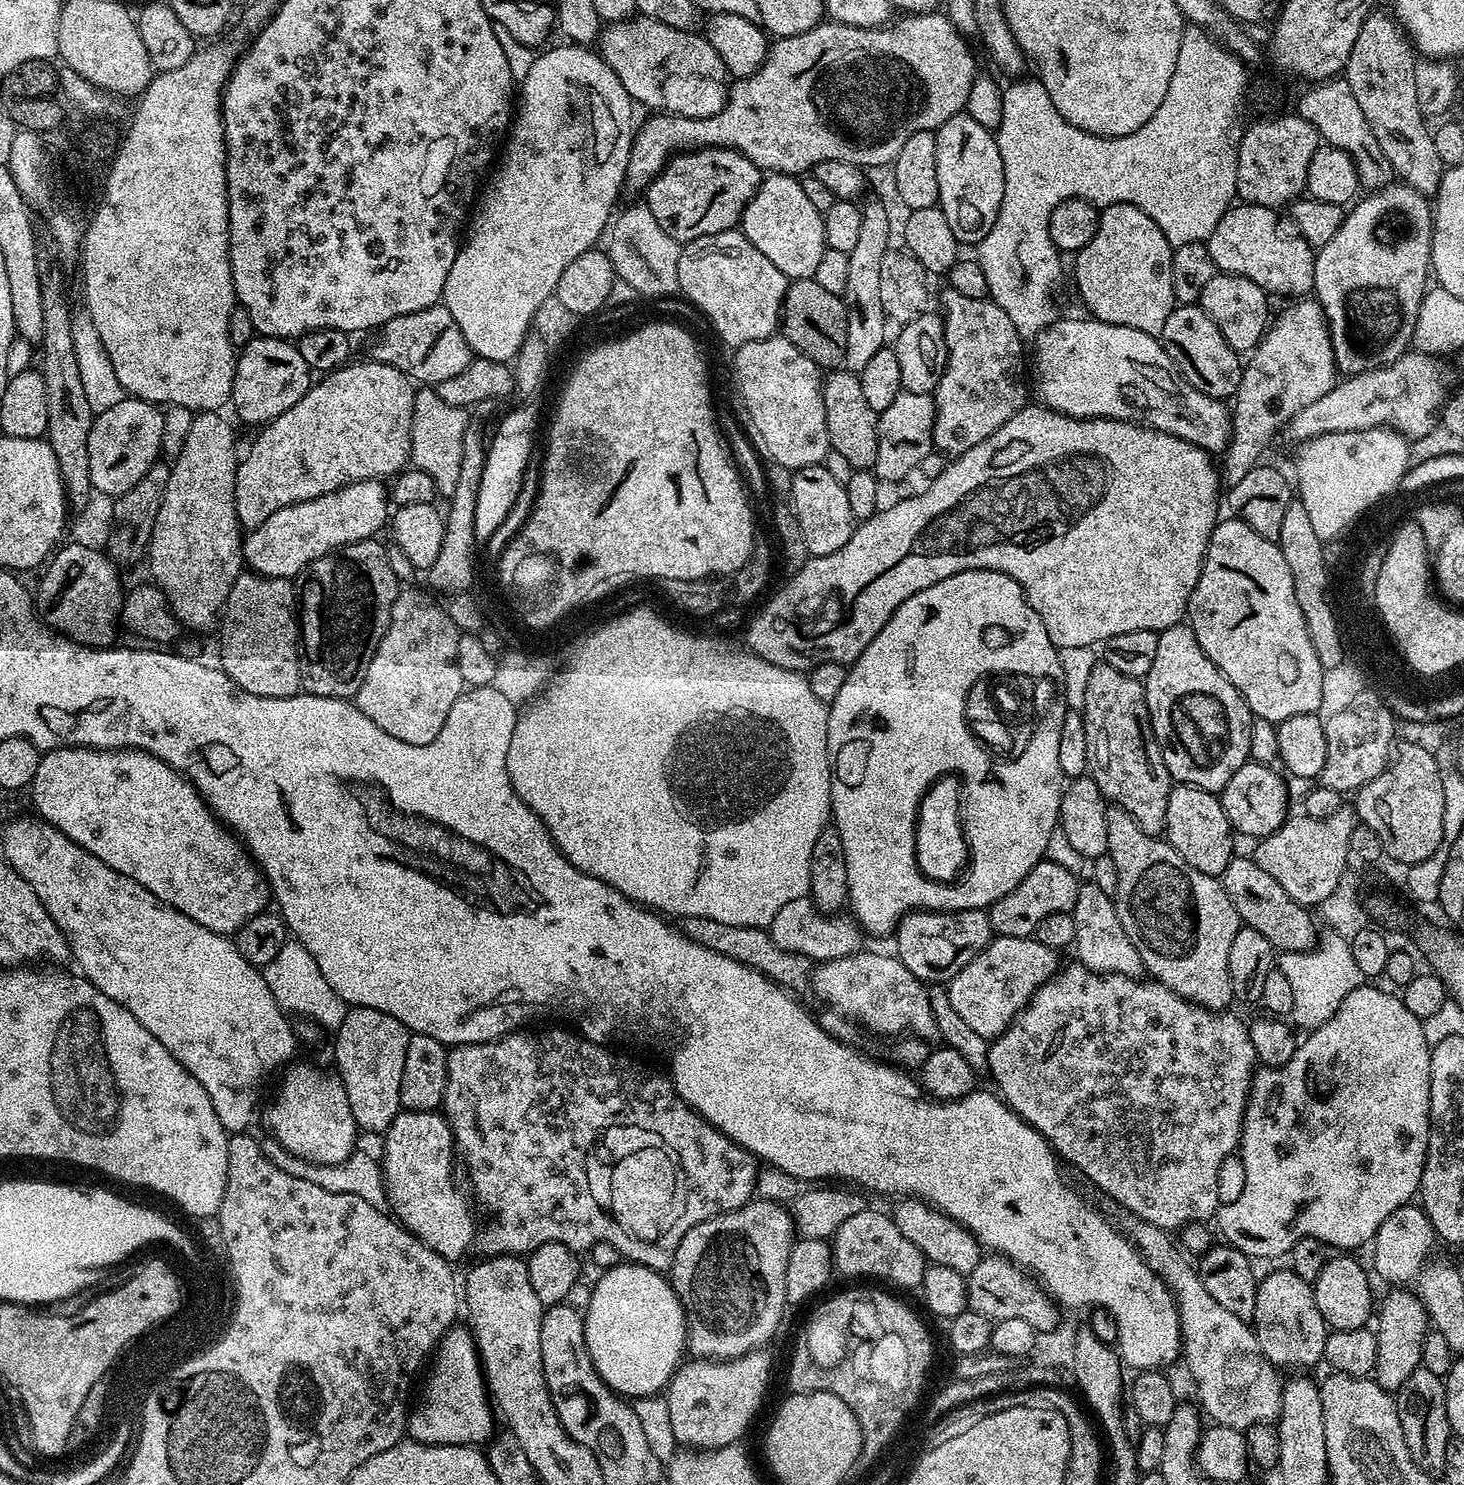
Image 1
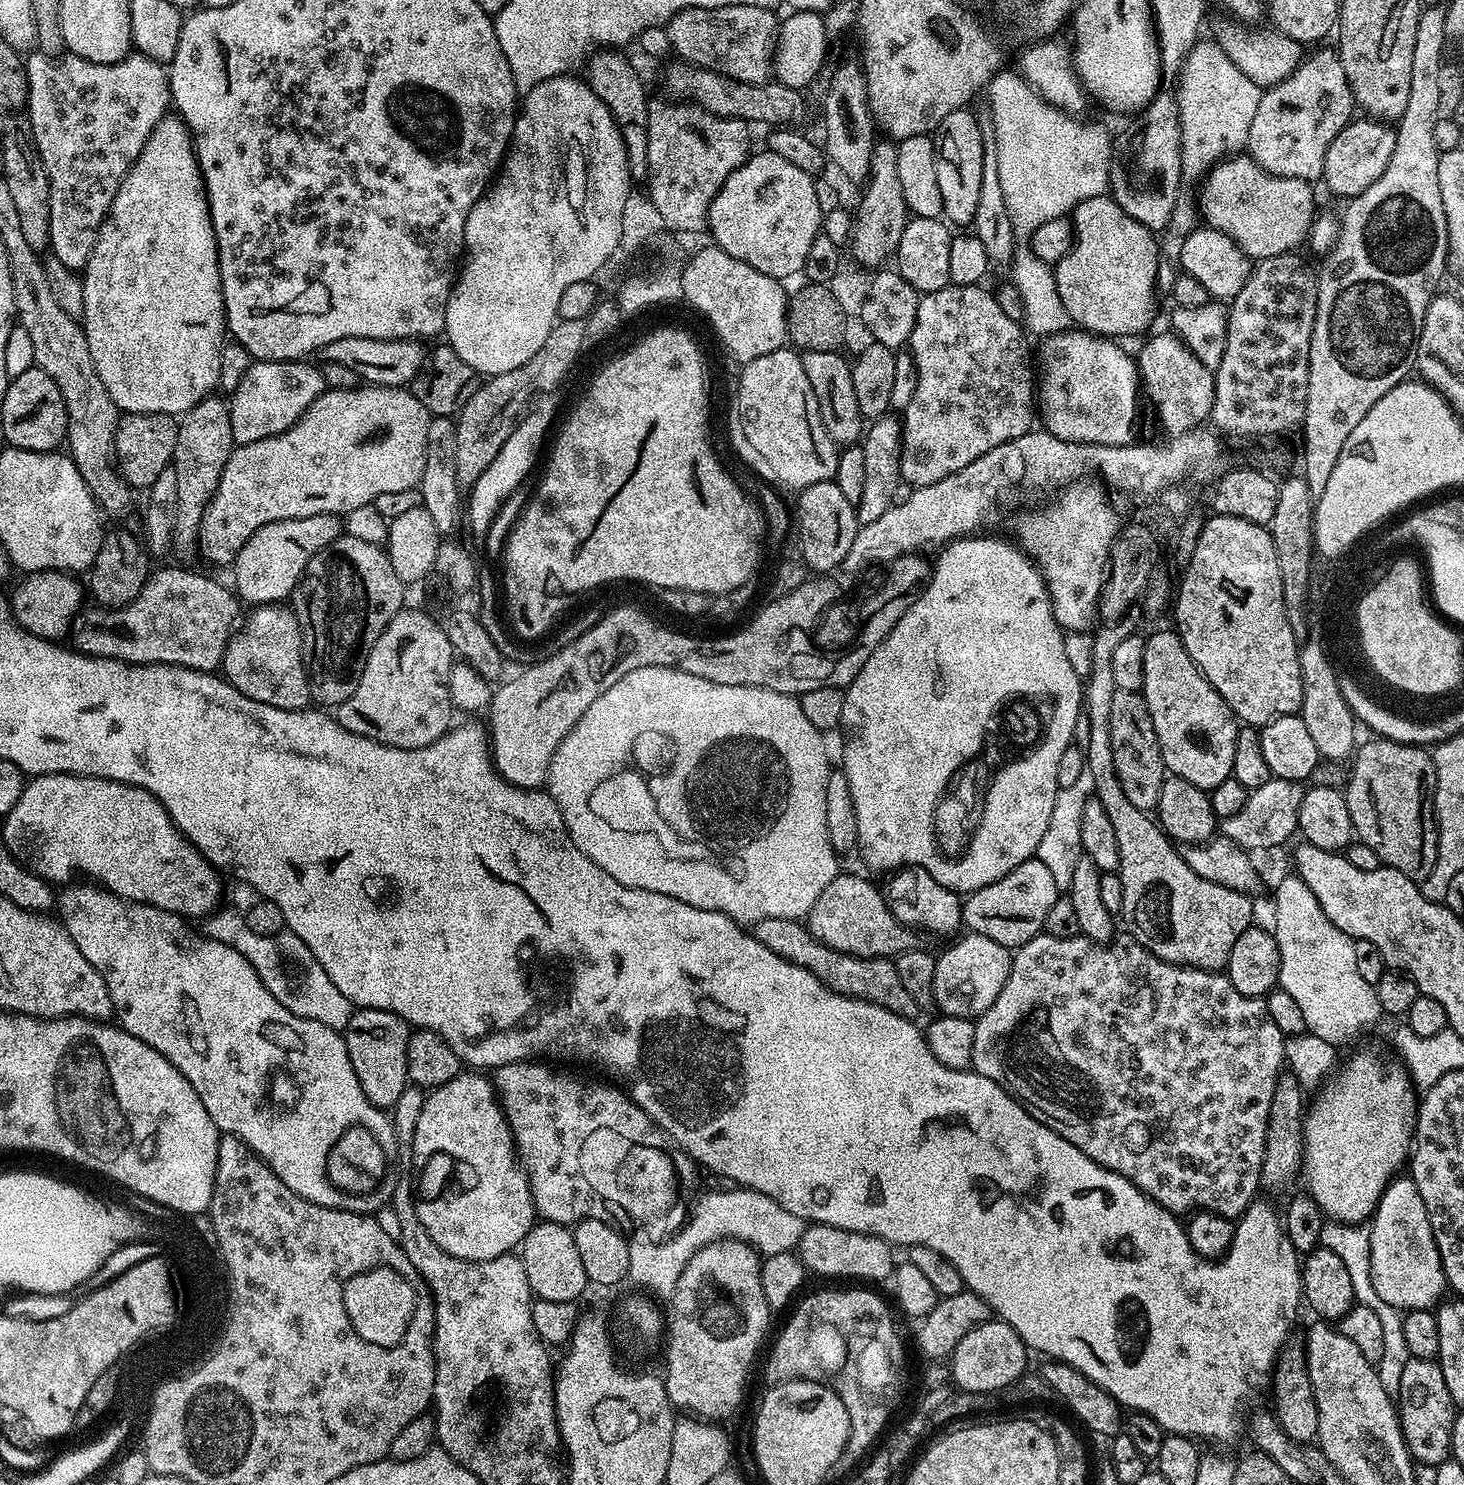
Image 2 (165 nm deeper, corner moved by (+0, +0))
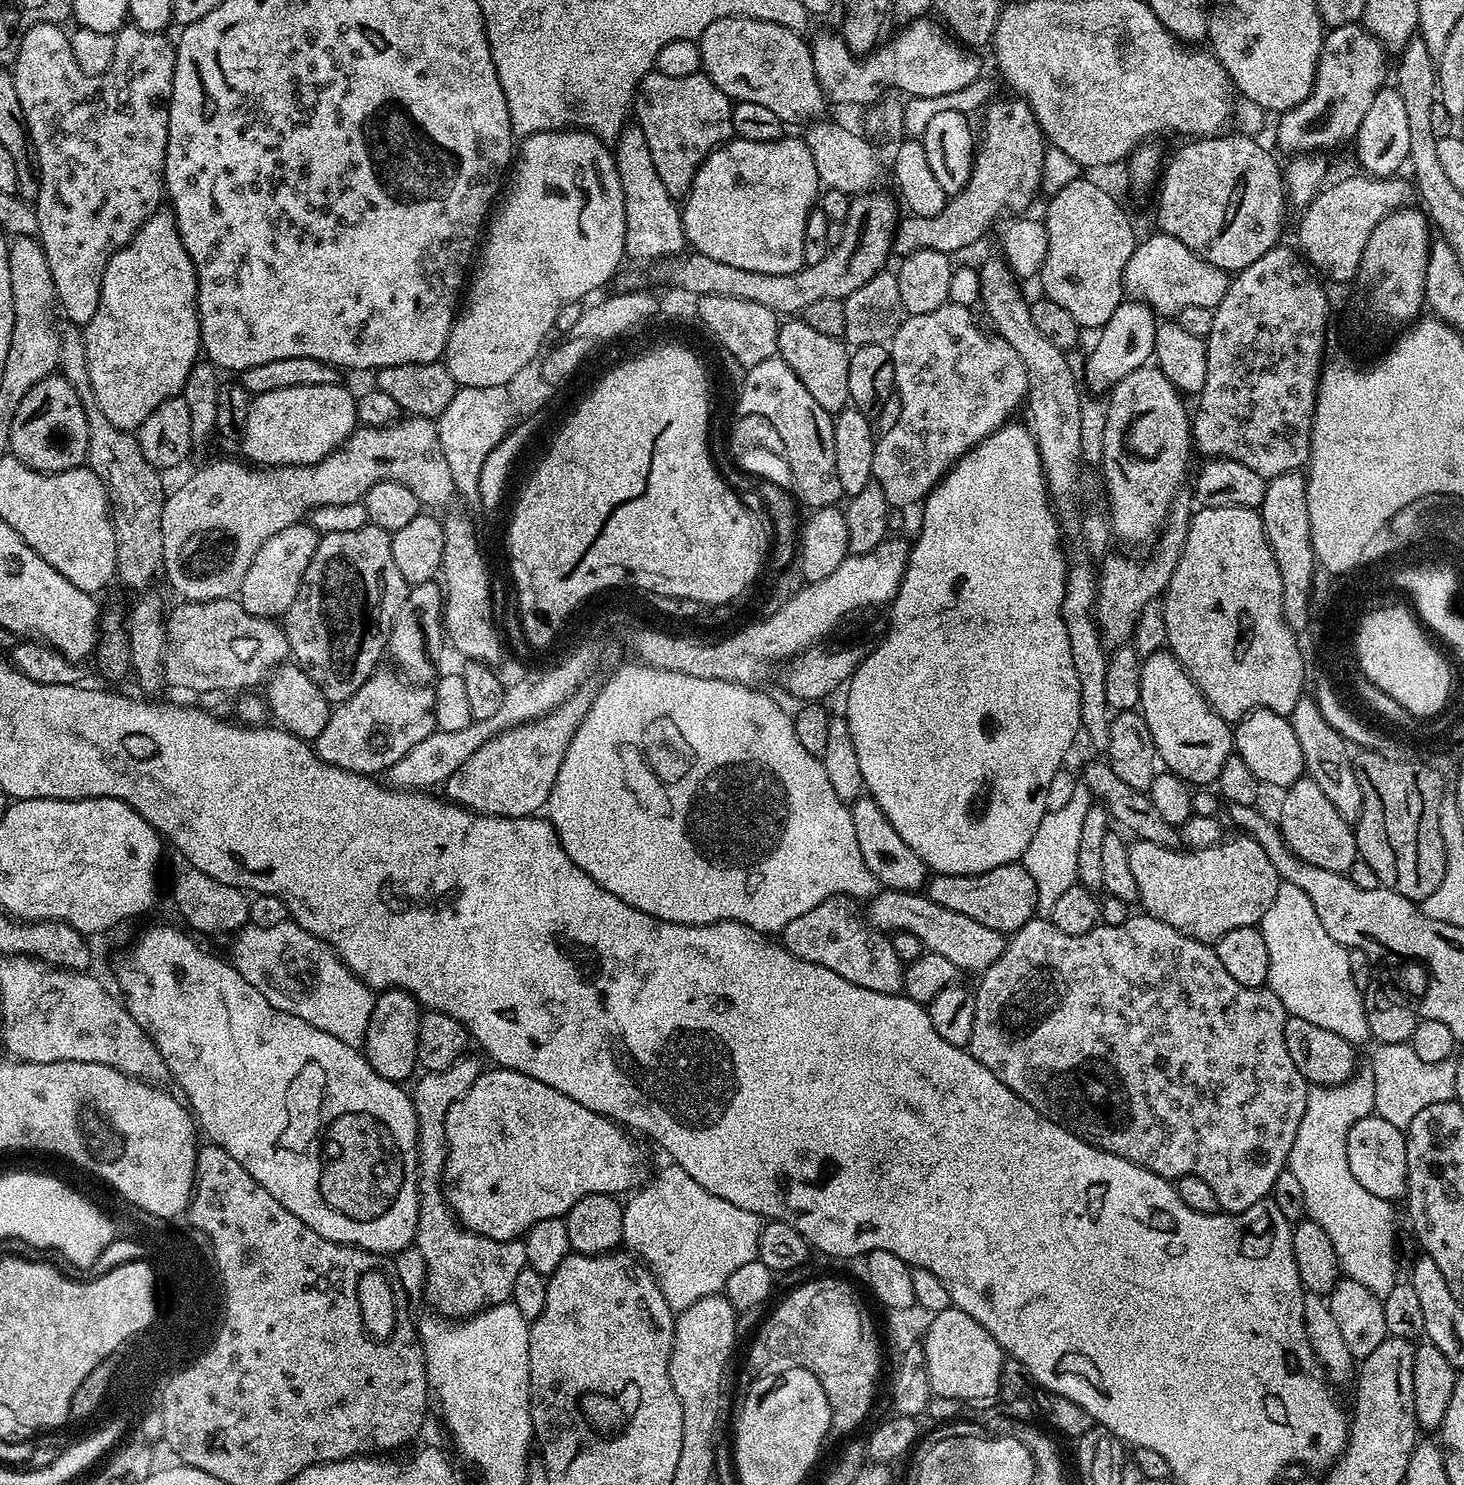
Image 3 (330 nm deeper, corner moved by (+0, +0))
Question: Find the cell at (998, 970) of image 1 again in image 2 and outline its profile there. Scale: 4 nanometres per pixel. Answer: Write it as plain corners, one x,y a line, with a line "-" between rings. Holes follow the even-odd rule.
977,932
960,938
957,944
950,945
944,953
936,956
932,997
935,1007
940,1007
943,1015
979,1018
994,1006
994,998
1002,994
1002,986
1006,986
1012,970
1013,953
1006,946
994,942
994,938
986,938

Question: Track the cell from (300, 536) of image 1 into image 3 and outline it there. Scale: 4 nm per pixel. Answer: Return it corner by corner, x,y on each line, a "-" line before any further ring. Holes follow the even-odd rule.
308,522
291,524
286,526
286,530
278,530
278,534
267,540
258,554
254,554
254,562
250,562
246,578
242,578
238,593
240,605
250,614
265,618
280,618
289,612
296,601
300,583
304,581
306,566
310,566
310,558
314,558
320,537
321,533

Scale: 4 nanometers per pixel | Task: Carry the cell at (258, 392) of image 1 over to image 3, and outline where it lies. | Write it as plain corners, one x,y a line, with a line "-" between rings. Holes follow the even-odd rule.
343,383
326,386
286,386
280,390
253,395
248,405
246,426
242,433
244,441
240,444
241,450
245,452
243,455
256,466
316,464
319,460
324,460
331,452
345,444
358,427
357,397
351,396
344,387

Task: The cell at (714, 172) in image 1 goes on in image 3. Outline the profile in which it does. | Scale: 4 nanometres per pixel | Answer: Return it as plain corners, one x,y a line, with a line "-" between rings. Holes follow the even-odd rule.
650,71
640,80
634,101
634,116
638,127
650,142
650,154
658,176
673,198
687,197
696,171
707,156
733,139
733,101
706,74
695,72
686,78
671,77
658,71

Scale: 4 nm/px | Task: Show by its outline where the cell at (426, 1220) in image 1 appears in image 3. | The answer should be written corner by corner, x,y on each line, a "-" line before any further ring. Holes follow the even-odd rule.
499,1066
491,1070
481,1071
474,1086
455,1100
446,1114
447,1171
468,1175
453,1186
452,1192
450,1188
450,1203
456,1219
469,1232
495,1240
515,1240
529,1232
534,1222
542,1222
542,1218
566,1217
583,1196
628,1194
645,1183
644,1152
616,1121
586,1110
574,1098
558,1094
554,1086
546,1086
538,1078

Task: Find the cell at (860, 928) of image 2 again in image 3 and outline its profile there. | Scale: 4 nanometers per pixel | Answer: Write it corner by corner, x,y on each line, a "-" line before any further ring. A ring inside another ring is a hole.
877,891
867,901
866,919
873,928
885,934
909,932
917,936
925,949
934,954
942,954
957,970
966,968
975,974
983,973
994,962
998,962
1006,945
1005,933
990,930
990,926
982,926
982,922
974,922
974,918
966,918
966,914
958,914
955,910
946,910
946,906
938,906
927,894
920,892

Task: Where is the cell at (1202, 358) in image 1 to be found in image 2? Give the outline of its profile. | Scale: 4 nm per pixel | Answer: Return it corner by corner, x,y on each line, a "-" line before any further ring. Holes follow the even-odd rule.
1171,330
1149,335
1138,355
1139,379
1143,395
1156,407
1156,416
1168,436
1199,428
1211,417
1216,378
1213,369
1202,366
1194,354

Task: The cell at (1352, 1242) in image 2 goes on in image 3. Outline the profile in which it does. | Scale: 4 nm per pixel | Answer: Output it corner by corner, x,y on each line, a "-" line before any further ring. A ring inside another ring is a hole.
1361,1067
1345,1084
1309,1087
1306,1110
1294,1138
1292,1153
1288,1155
1287,1167
1302,1185
1307,1219
1318,1222
1318,1226
1322,1226
1322,1230
1326,1230
1326,1234
1330,1236
1330,1242
1334,1244
1334,1254
1338,1254
1340,1259
1341,1273
1347,1279
1362,1282
1362,1286
1366,1286
1371,1292
1383,1294
1398,1283
1396,1260
1392,1257
1396,1252
1396,1212
1392,1209
1394,1204
1391,1199
1370,1194
1354,1178
1350,1162
1347,1161
1349,1130
1359,1119
1373,1115
1375,1111
1375,1080
1371,1067

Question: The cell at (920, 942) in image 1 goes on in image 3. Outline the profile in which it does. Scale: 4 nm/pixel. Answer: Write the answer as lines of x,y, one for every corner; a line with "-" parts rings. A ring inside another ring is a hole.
865,794
851,801
850,807
854,834
858,834
858,848
862,850
866,866
876,875
877,881
885,889
894,892
920,892
929,879
930,869
922,862
920,855
902,840
902,834
894,830
880,802

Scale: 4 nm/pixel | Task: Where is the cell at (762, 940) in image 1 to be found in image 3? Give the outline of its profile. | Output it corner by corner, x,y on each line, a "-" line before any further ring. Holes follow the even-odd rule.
831,896
814,910
806,910
794,922
784,927
782,943
784,949
806,962
826,966
834,974
842,974
846,982
874,990
882,994
897,995
904,987
906,965
894,952
891,939
869,925
867,919
856,909
857,901
850,896

